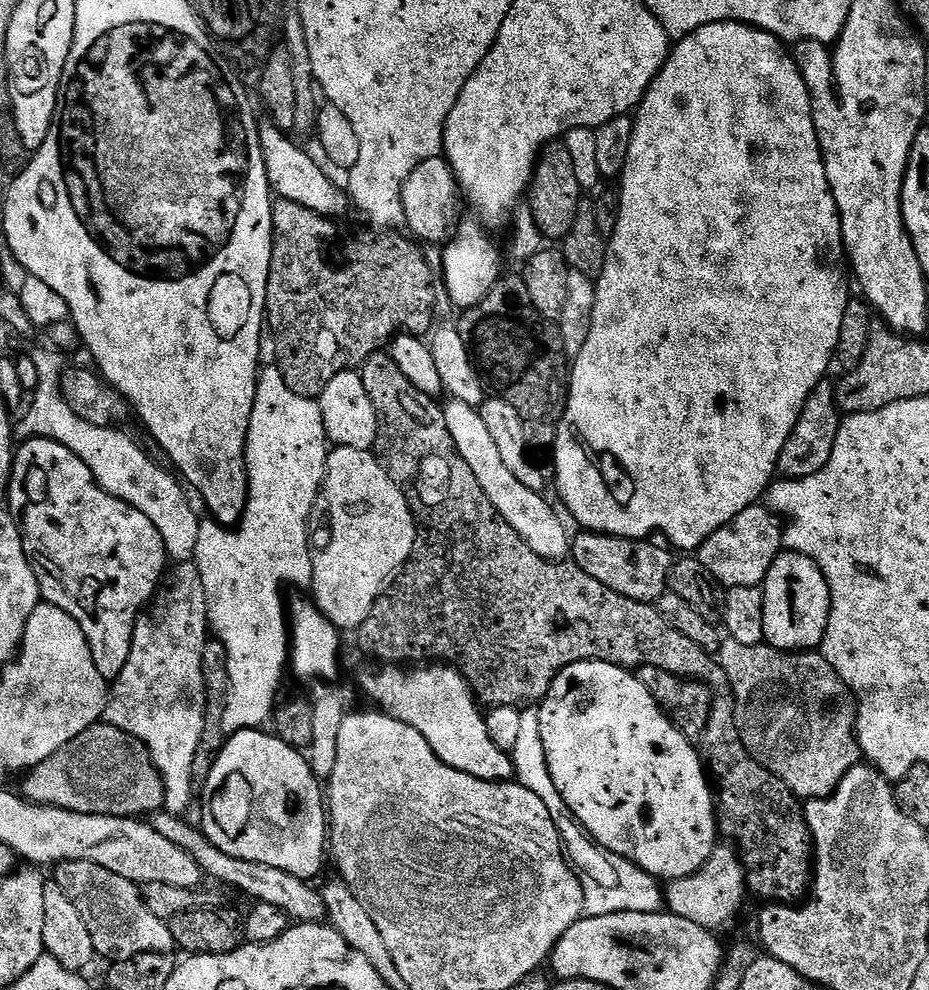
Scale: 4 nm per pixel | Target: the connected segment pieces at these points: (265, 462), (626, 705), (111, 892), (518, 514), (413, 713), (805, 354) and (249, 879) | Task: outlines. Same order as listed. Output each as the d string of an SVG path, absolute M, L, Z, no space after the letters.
M265 367L256 382L246 449L248 505L244 507L244 516L236 527L205 519L198 530L194 557L206 590L208 623L215 639L226 646L228 655L228 699L224 705L224 731L228 734L247 728L263 729L278 703L276 691L280 688L284 668L286 672L290 664L290 624L286 619L286 600L284 604L280 591L284 584L304 589L311 585L312 550L308 542L308 522L324 481L330 451L319 403L307 396L294 394L294 390L286 386L279 367L271 367Z
M583 660L577 664L566 666L554 678L550 690L544 695L539 705L540 729L542 730L542 746L546 750L546 762L550 770L550 778L554 778L554 786L558 786L558 794L570 806L572 817L578 821L596 843L601 844L608 852L626 858L631 864L637 864L643 872L649 872L657 881L667 882L693 876L710 858L710 854L718 846L718 821L716 819L716 802L712 795L710 781L704 770L704 762L700 758L697 745L688 740L677 730L672 719L658 706L658 702L642 686L639 675L627 668L619 668L616 664L607 664L601 660Z
M63 860L55 865L54 872L56 872L55 884L62 886L66 898L70 898L74 906L78 906L78 914L82 914L82 922L86 922L86 930L90 930L90 942L94 942L97 957L105 956L108 962L115 962L147 952L171 953L176 948L166 921L150 914L141 885L114 874L114 870L106 870L106 866L98 866L94 862L85 860Z
M452 398L447 402L449 404L445 403L443 410L450 438L454 438L454 446L458 454L462 454L466 466L470 466L474 478L478 478L478 486L486 490L486 498L490 498L494 510L498 510L506 523L518 530L518 534L524 539L526 546L534 550L534 554L547 560L563 561L570 552L570 531L560 521L559 514L543 500L545 497L541 493L526 490L526 486L522 486L522 482L514 478L514 473L506 467L506 462L502 462L498 442L494 442L494 434L490 434L486 422L482 422L479 411L461 400Z
M436 662L431 666L384 666L381 669L380 673L368 672L361 678L361 690L370 699L377 700L387 715L418 730L443 764L483 780L508 782L513 779L511 755L490 738L485 713L457 668Z
M729 22L702 26L698 30L694 30L692 35L684 37L669 51L667 62L662 66L658 75L652 79L652 85L646 90L646 94L640 99L640 103L635 109L634 134L630 138L630 154L626 154L624 174L618 180L618 184L620 184L618 185L620 193L618 226L607 241L608 253L605 265L602 267L600 276L595 279L596 297L594 298L594 314L590 322L590 338L586 338L586 346L582 346L582 350L575 356L574 363L571 365L568 381L568 405L564 411L564 417L558 430L558 438L554 445L556 492L560 495L561 502L568 507L569 514L580 523L581 529L589 532L605 532L611 536L621 536L631 540L643 540L651 537L653 535L651 532L661 532L665 536L663 539L673 549L685 548L683 550L685 553L695 553L702 546L702 542L706 542L706 538L710 538L710 534L714 534L714 530L718 530L734 518L738 518L738 514L742 514L742 510L753 507L759 501L756 499L759 496L761 499L767 493L768 485L773 483L774 477L777 475L782 446L786 446L786 438L790 438L810 394L818 385L825 383L827 376L824 375L827 374L828 367L834 364L836 347L838 346L838 330L842 330L842 314L846 314L846 306L850 299L850 293L848 293L850 276L846 271L846 253L838 206L834 202L834 194L830 190L830 182L826 178L824 155L820 149L812 117L812 99L793 53L789 49L787 52L784 48L787 48L785 41L779 40L774 34L762 31L761 28L754 28L751 24Z
M161 810L151 817L150 823L154 830L158 830L158 834L162 834L162 838L170 838L170 842L174 842L174 846L178 846L182 850L186 850L186 854L190 854L190 858L194 858L194 862L198 862L201 873L205 877L208 876L212 880L217 880L220 884L229 884L232 888L237 888L240 892L245 892L251 899L256 902L270 902L270 906L278 906L278 910L285 912L289 921L299 922L301 924L319 924L325 919L324 911L324 894L319 887L313 886L309 881L298 878L294 874L286 874L286 870L278 870L274 866L262 866L258 862L246 862L242 858L230 858L230 854L222 854L222 850L218 850L218 846L214 846L214 842L210 842L204 837L203 831L199 827L196 828L192 824L187 824L187 819L172 815L167 810Z

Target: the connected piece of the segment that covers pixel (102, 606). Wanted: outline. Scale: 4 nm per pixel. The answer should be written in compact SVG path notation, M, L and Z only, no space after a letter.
M26 440L15 449L12 458L12 477L8 479L6 499L8 499L7 507L20 525L24 553L34 570L34 578L38 578L41 597L47 603L58 606L58 610L66 610L66 614L70 614L74 618L74 622L78 622L78 626L82 626L82 634L86 634L86 642L90 646L94 666L98 666L98 674L102 674L102 678L109 682L116 680L118 674L122 674L122 666L126 666L126 658L130 658L130 646L136 619L140 617L145 605L156 595L156 589L160 587L164 573L170 564L168 551L162 542L162 534L158 534L154 522L150 522L150 518L146 518L146 514L142 514L142 510L134 510L134 506L106 494L106 490L102 490L96 484L94 474L90 474L90 466L86 466L86 462L82 462L82 458L78 458L78 454L66 450L66 446L53 440Z

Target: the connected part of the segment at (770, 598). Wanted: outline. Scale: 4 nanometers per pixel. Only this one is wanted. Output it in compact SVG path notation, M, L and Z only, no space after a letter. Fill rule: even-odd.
M781 551L770 566L762 587L764 590L764 638L768 645L783 652L811 652L819 649L826 634L832 603L830 586L818 565L801 552Z

